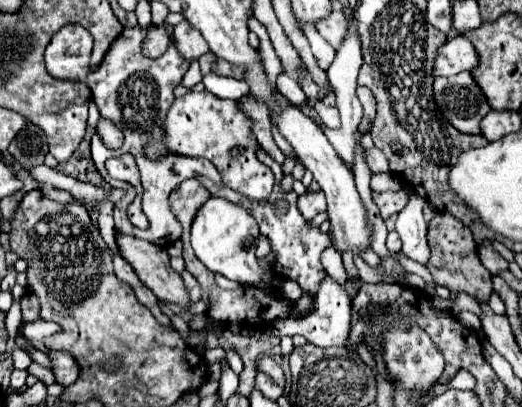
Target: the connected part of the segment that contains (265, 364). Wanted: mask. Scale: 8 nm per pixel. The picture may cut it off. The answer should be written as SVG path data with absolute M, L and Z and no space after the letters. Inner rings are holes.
M263 356L259 360L259 366L257 366L261 372L265 372L267 376L271 376L275 380L275 384L279 386L285 386L285 376L283 376L283 370L279 368L279 364L271 358L271 356Z

